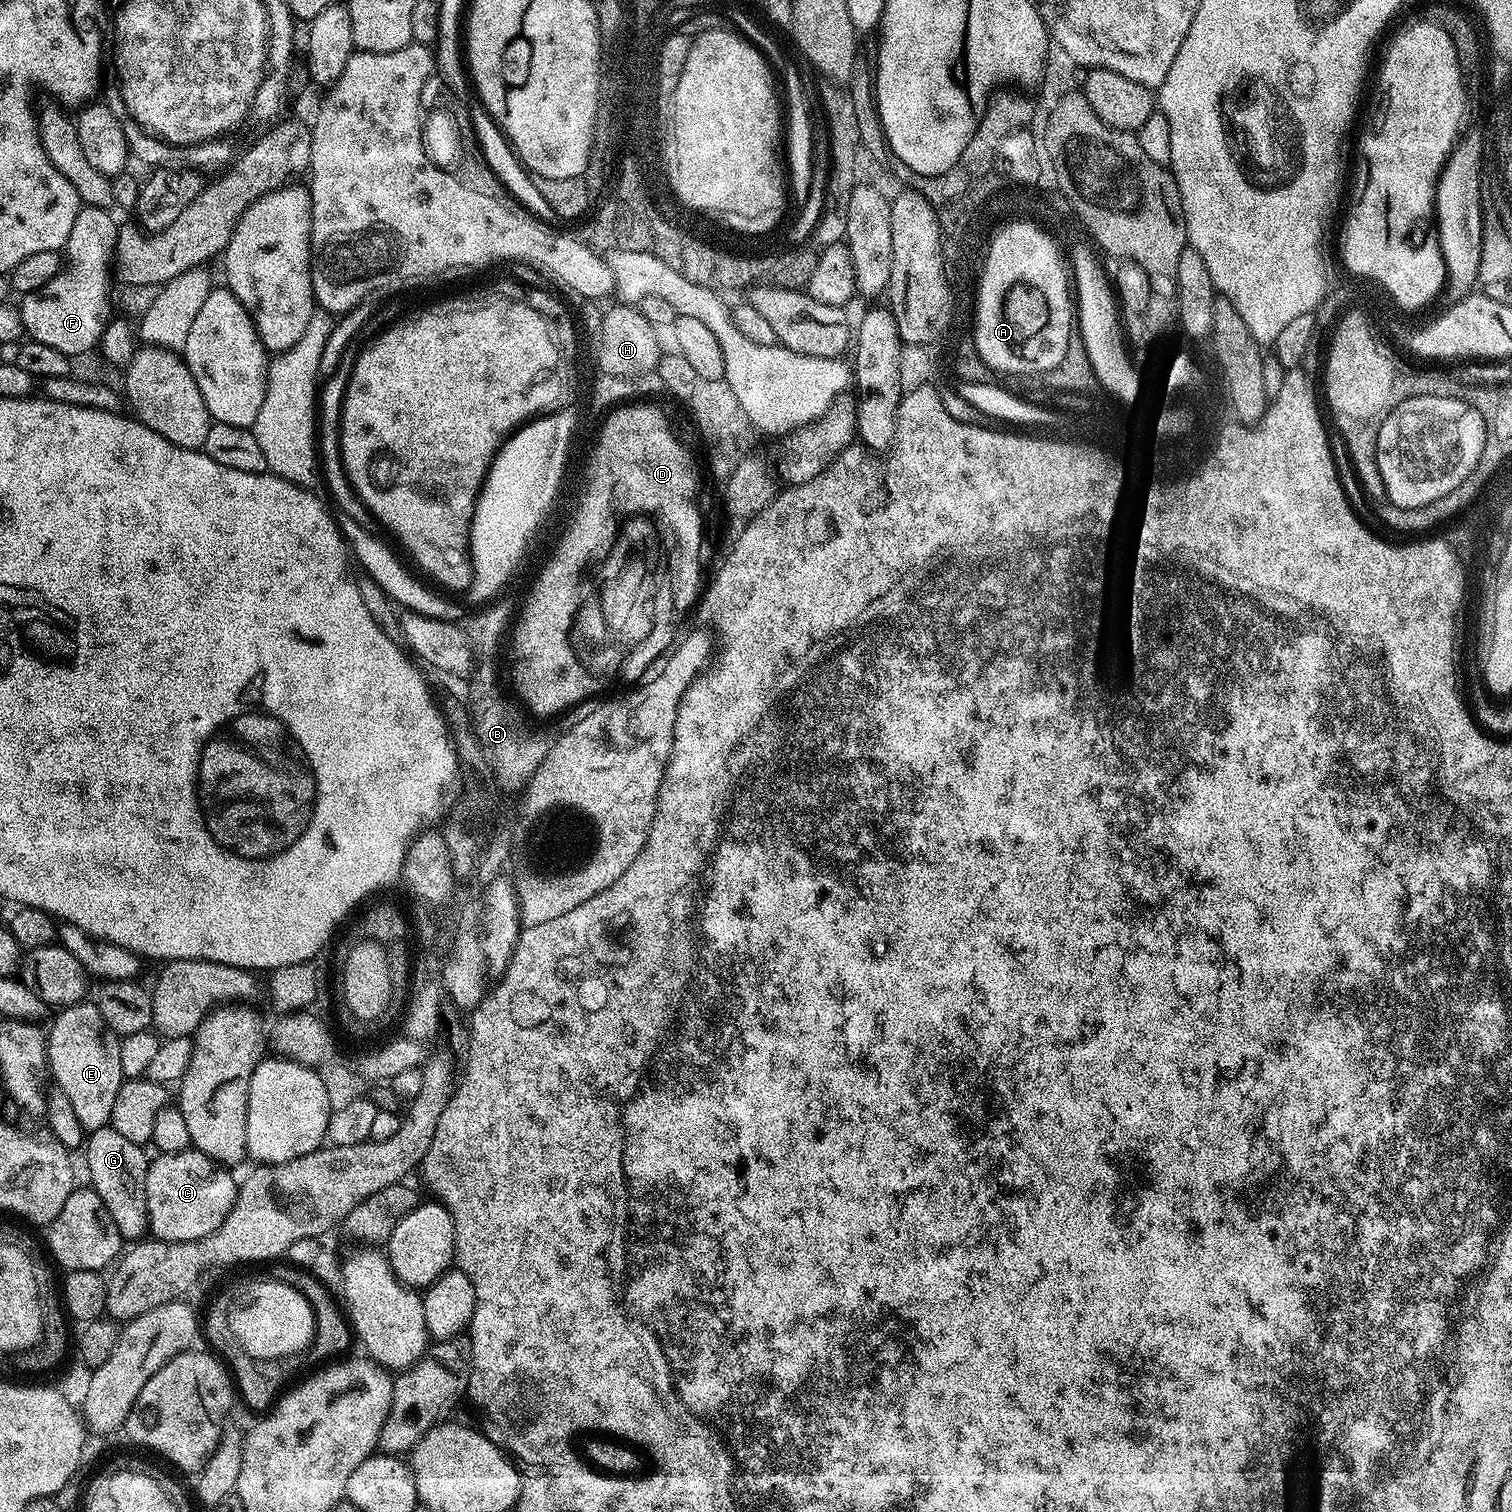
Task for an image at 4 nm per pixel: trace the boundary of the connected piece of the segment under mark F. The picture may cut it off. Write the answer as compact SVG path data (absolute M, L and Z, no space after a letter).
M81 207L70 230L66 245L66 267L46 286L23 293L19 301L20 317L25 333L42 346L54 346L68 357L81 356L99 345L104 325L109 319L108 278L106 268L116 250L118 223L106 208Z

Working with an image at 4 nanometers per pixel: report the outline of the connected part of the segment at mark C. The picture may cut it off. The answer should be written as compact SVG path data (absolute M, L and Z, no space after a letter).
M193 1147L178 1154L159 1153L149 1163L146 1174L146 1210L151 1235L177 1244L200 1240L216 1232L236 1201L238 1180L228 1172L231 1171L227 1167L218 1166L215 1160Z

